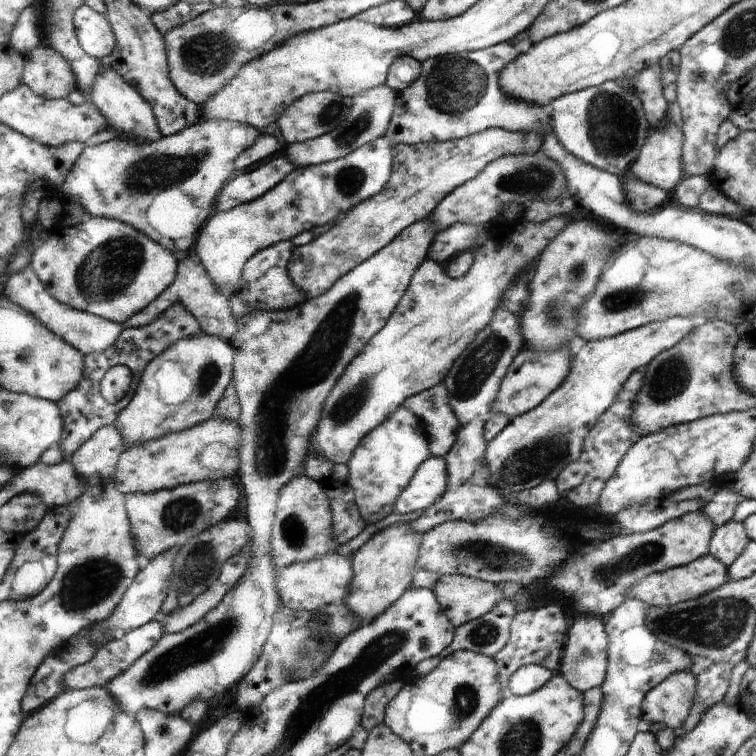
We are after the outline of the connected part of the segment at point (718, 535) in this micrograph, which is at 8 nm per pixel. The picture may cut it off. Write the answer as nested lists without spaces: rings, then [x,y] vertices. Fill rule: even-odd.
[[[727,522],[715,530],[710,542],[709,555],[720,560],[724,566],[730,566],[750,542],[743,522]]]

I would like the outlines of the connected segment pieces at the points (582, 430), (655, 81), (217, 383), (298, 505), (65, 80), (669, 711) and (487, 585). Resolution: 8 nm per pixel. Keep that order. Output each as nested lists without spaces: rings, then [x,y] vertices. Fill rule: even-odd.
[[[675,316],[663,321],[652,321],[643,327],[632,329],[600,340],[590,340],[572,358],[571,372],[563,384],[538,407],[509,421],[508,426],[486,445],[486,463],[488,464],[488,483],[496,488],[507,500],[512,500],[512,494],[520,494],[523,490],[538,487],[545,480],[556,480],[572,462],[580,458],[583,451],[584,439],[588,432],[596,426],[600,416],[616,402],[616,396],[628,376],[638,369],[644,369],[652,359],[678,344],[688,332],[706,323],[704,317]]]
[[[652,64],[634,78],[634,92],[636,96],[640,96],[644,112],[653,129],[660,126],[656,122],[660,122],[666,114],[667,98],[663,94],[662,72],[659,64]]]
[[[203,334],[178,340],[156,355],[148,362],[133,398],[116,418],[116,428],[124,436],[126,446],[158,440],[212,419],[232,382],[234,354],[235,349],[225,338]]]
[[[298,476],[291,480],[280,492],[280,508],[276,510],[272,523],[272,538],[270,541],[275,568],[290,568],[292,564],[310,562],[322,558],[333,551],[335,546],[334,514],[331,512],[330,497],[325,491],[325,483],[316,482],[310,477]]]
[[[40,47],[25,56],[24,84],[38,96],[66,98],[74,88],[72,66],[52,47]]]
[[[688,671],[667,676],[658,687],[652,688],[643,700],[642,719],[649,725],[658,723],[680,728],[690,714],[696,696],[696,678]]]
[[[439,575],[433,591],[435,596],[440,596],[443,611],[452,616],[456,629],[484,616],[504,599],[504,589],[500,584],[464,575]]]

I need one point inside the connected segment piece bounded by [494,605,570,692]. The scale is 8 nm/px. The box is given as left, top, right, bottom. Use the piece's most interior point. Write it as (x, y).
(538, 637)

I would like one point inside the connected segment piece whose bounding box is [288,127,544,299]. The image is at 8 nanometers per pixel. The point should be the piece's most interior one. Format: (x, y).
(424, 174)

